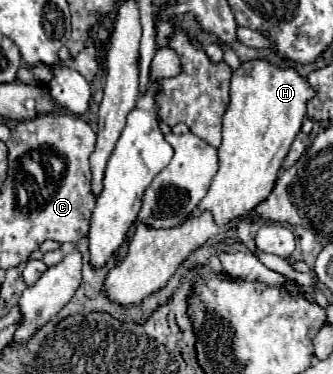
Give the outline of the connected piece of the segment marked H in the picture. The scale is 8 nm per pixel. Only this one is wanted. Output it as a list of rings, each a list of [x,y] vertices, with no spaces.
[[[264,59],[246,61],[240,65],[238,71],[232,73],[232,85],[230,85],[230,105],[222,117],[222,145],[218,147],[218,173],[212,179],[212,185],[206,193],[206,197],[196,207],[196,215],[210,211],[214,217],[214,223],[228,225],[234,219],[248,217],[258,203],[266,201],[278,171],[282,167],[284,157],[288,155],[288,149],[294,141],[294,137],[300,133],[302,119],[306,117],[306,101],[314,97],[314,91],[310,89],[308,81],[300,77],[294,69],[280,69],[270,65]]]

